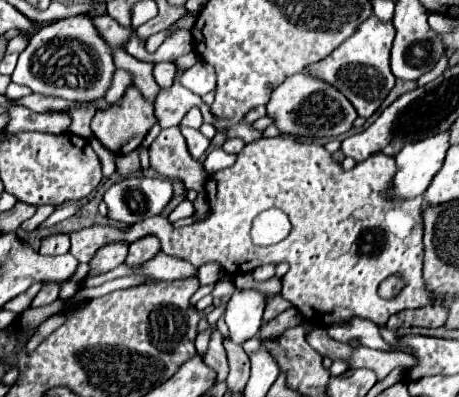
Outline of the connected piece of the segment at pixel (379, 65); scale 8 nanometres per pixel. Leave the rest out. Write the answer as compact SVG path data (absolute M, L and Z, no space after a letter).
M369 16L335 52L331 52L331 56L307 68L313 76L329 82L339 92L343 92L361 118L369 118L383 104L383 100L395 86L395 76L389 68L389 50L393 38L393 22L381 22L377 16Z

